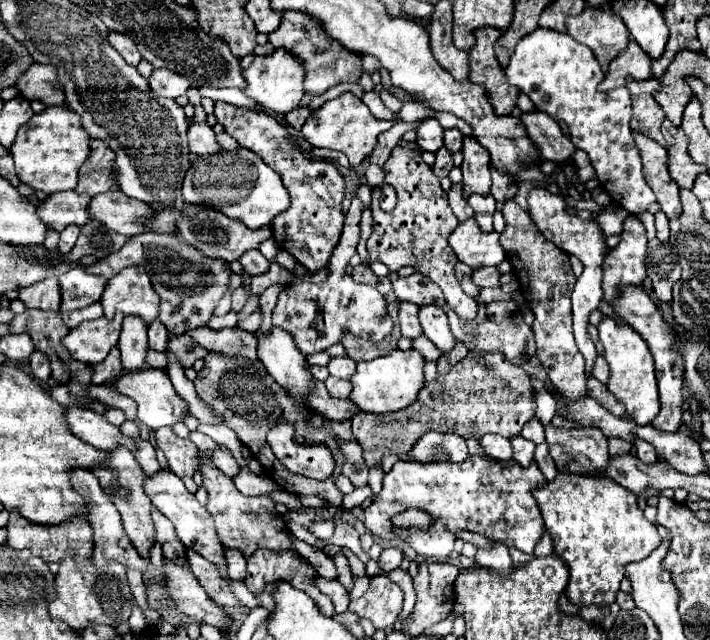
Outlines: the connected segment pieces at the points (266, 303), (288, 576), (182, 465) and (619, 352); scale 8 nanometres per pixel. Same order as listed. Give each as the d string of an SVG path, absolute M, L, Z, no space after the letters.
M273 284L259 298L259 306L263 310L263 324L261 324L261 330L263 332L267 332L271 328L271 312L275 308L275 302L277 302L277 296L281 294L281 290L283 290L281 284Z
M259 550L247 560L247 576L245 586L253 594L261 594L267 584L275 582L289 582L291 586L303 590L321 610L325 616L335 616L333 602L327 600L319 590L315 590L315 584L311 584L311 576L315 576L315 568L307 562L301 562L293 554L275 554L269 550Z
M159 428L155 432L155 442L157 448L163 450L169 470L183 480L189 492L197 492L197 484L193 482L193 474L197 470L197 446L191 440L179 438L171 428Z
M609 316L603 318L597 330L601 344L605 346L605 360L611 370L607 388L615 394L619 402L625 404L629 418L633 418L641 426L651 424L653 418L659 414L659 393L651 350L631 326L617 326Z

